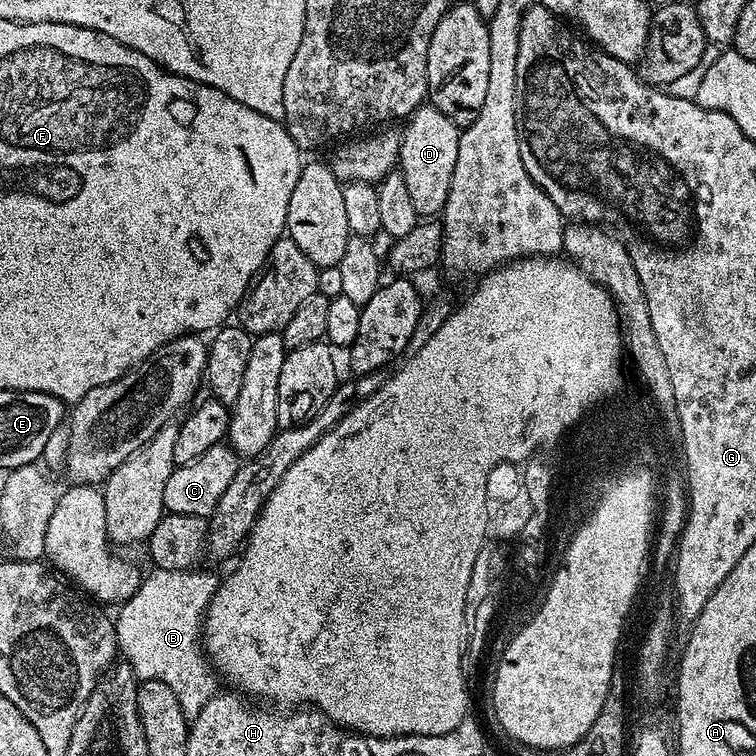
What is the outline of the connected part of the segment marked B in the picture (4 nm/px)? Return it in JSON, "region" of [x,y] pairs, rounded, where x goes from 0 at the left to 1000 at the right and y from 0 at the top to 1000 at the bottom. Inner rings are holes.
{"region":[[[202,750],[201,758],[187,766],[185,774],[175,790],[157,800],[159,811],[151,815],[155,849],[163,872],[175,882],[175,890],[181,901],[208,899],[217,902],[230,919],[241,937],[241,944],[253,955],[267,944],[267,934],[278,929],[278,923],[288,914],[288,890],[280,882],[276,872],[270,865],[267,856],[267,832],[270,829],[270,810],[280,795],[286,783],[287,763],[280,763],[275,757],[266,754],[214,754]]]}

